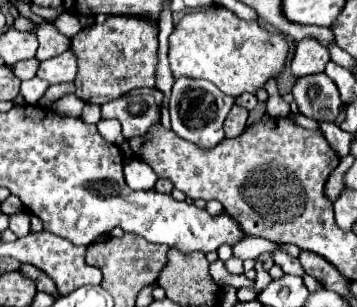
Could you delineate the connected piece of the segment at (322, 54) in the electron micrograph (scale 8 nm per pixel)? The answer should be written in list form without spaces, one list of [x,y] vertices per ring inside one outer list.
[[[300,40],[296,44],[294,58],[290,64],[292,76],[298,80],[298,78],[304,78],[310,74],[320,74],[320,72],[324,72],[324,66],[328,60],[330,60],[330,54],[320,42]]]

